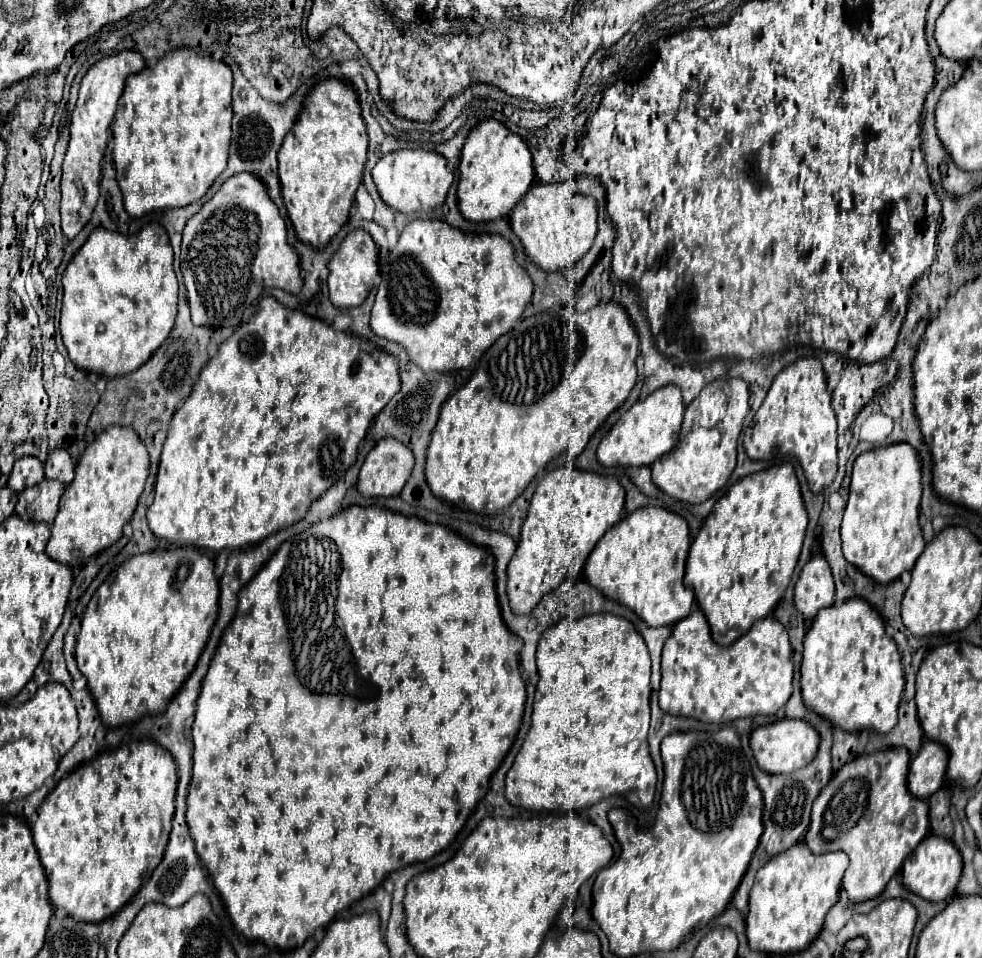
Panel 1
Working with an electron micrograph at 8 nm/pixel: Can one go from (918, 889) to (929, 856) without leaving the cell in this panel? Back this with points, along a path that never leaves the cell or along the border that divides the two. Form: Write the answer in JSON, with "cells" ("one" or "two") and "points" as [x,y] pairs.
{"cells":"one","points":[[926,874]]}

